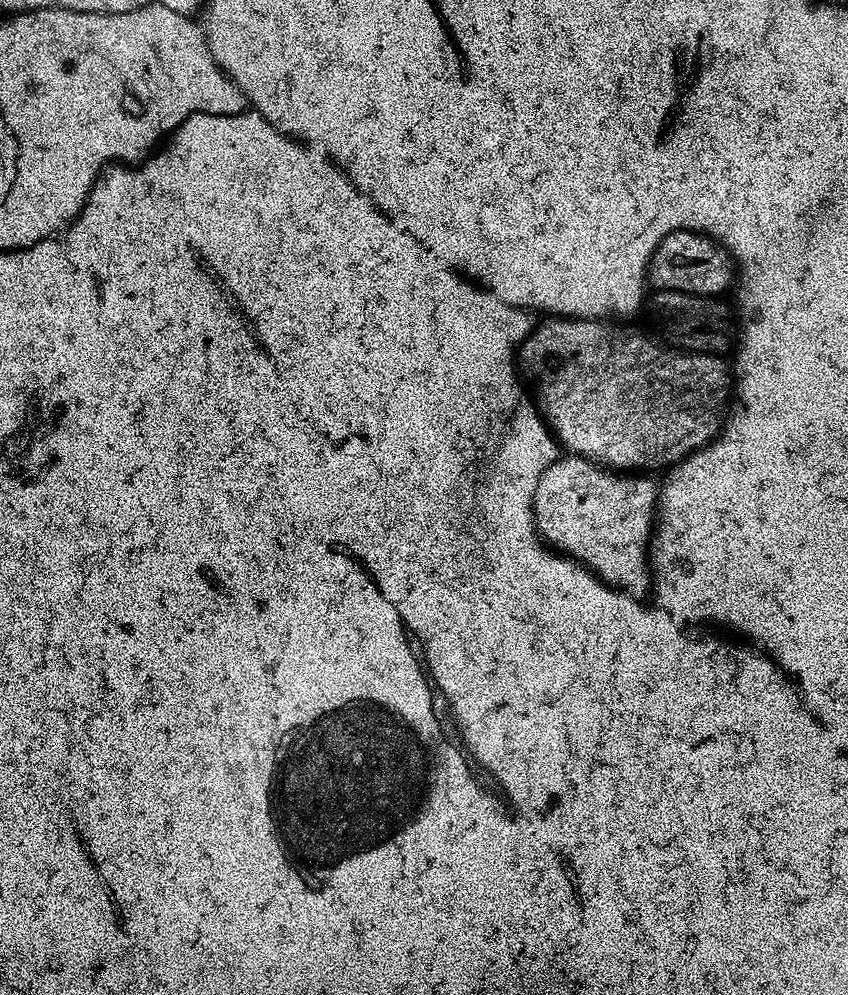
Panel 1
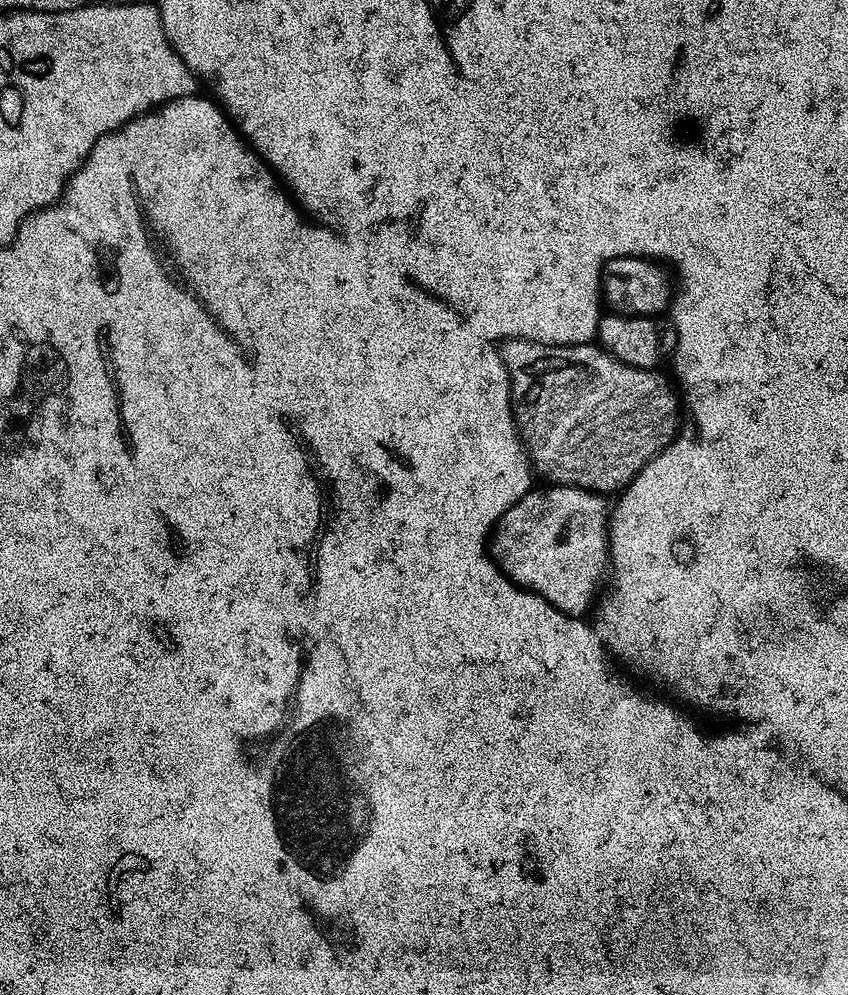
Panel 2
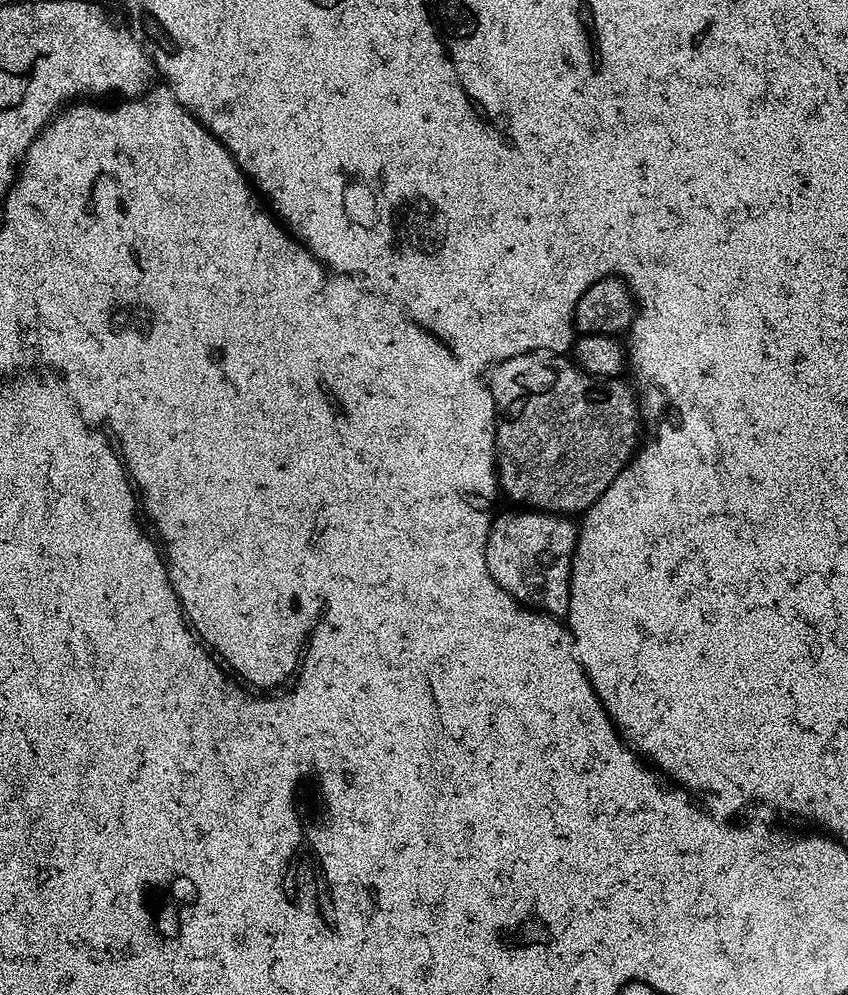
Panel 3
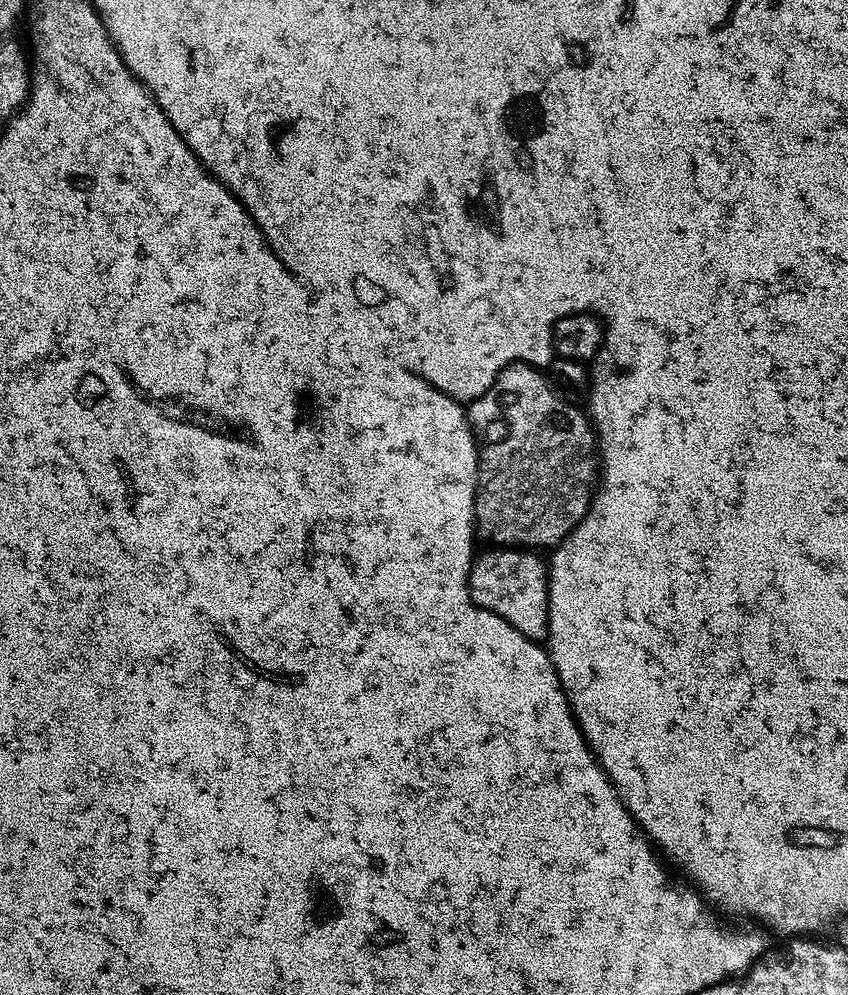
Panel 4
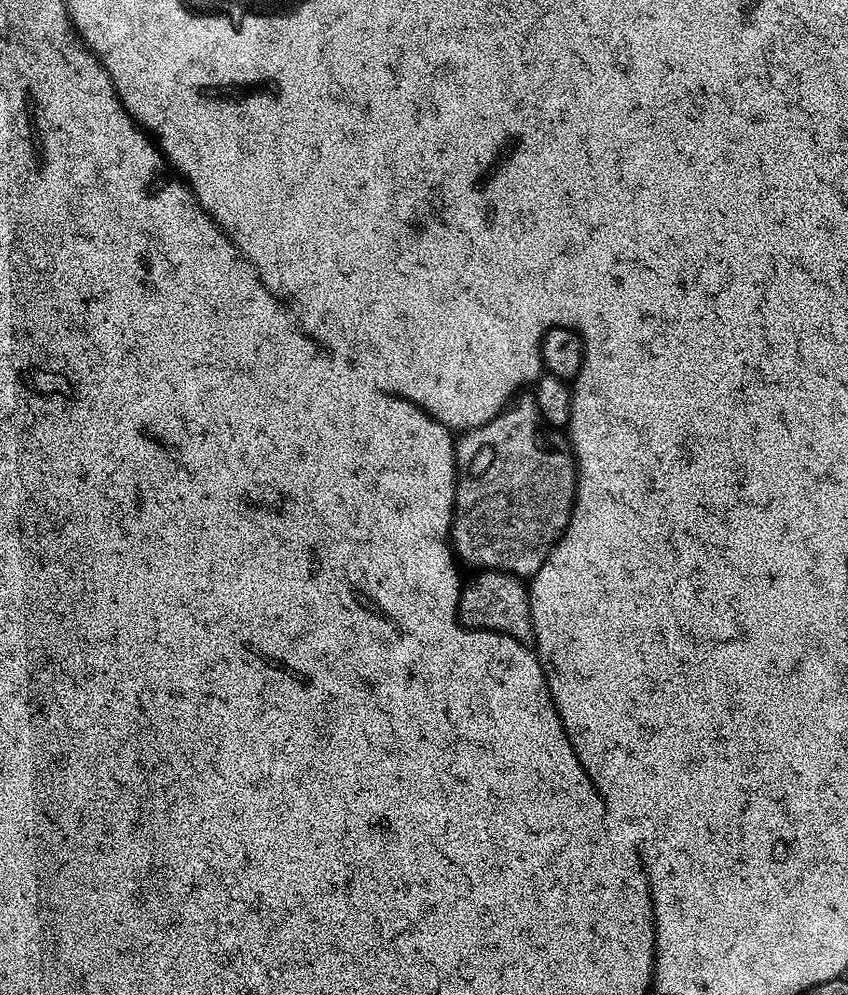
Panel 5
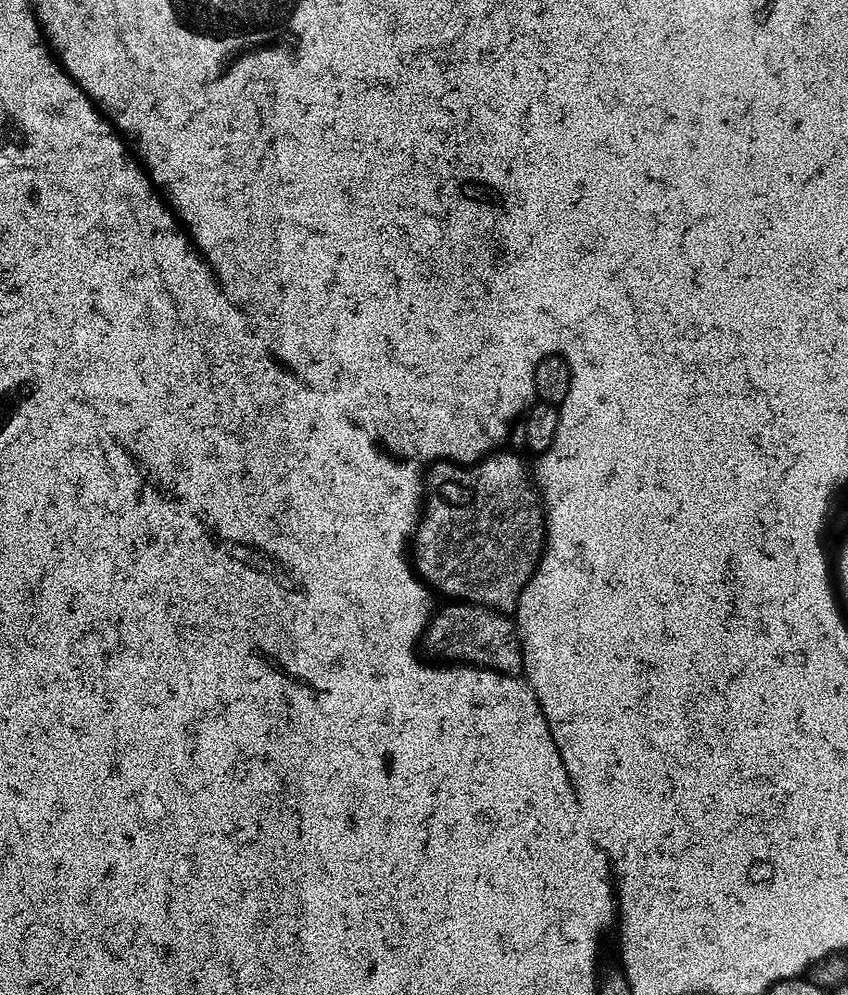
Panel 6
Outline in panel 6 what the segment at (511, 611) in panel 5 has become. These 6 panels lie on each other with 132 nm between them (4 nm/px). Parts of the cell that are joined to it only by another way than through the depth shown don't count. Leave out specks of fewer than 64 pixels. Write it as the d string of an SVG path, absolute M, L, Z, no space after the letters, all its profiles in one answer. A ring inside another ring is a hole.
M448 602L444 609L437 611L428 621L422 637L423 647L428 647L436 656L448 658L450 662L463 662L467 665L483 663L487 668L495 668L502 674L516 674L521 671L524 655L520 652L520 638L516 634L516 625L505 613L495 612L484 604L469 604L467 602Z

